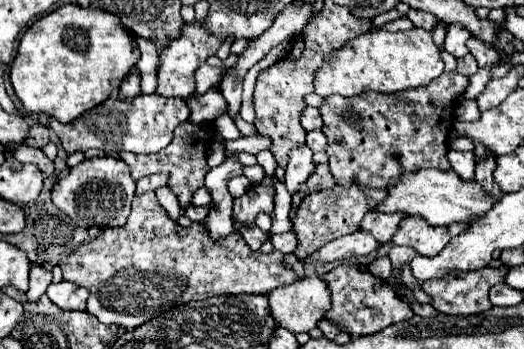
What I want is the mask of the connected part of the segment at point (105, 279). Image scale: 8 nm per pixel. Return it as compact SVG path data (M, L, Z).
M155 192L135 196L127 226L103 230L99 238L79 246L73 254L61 258L59 268L63 270L63 280L75 282L77 286L85 286L89 290L89 314L93 314L103 324L117 324L125 330L133 330L149 322L151 318L171 310L173 306L187 304L191 300L223 294L269 294L279 286L301 280L293 270L285 268L281 252L253 252L249 250L239 232L233 232L221 240L213 240L205 230L205 222L195 222L195 226L187 228L177 224L167 216L163 206L157 202Z

